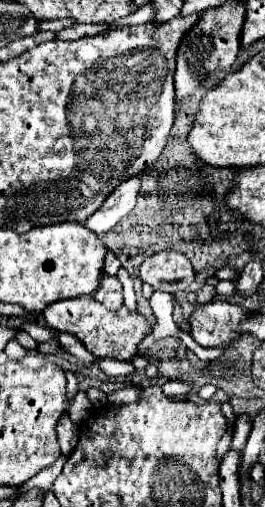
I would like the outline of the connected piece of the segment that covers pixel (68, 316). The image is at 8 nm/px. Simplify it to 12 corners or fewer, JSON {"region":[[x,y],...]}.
{"region":[[91,295],[41,315],[93,355],[129,361],[153,329],[139,311],[117,313]]}

